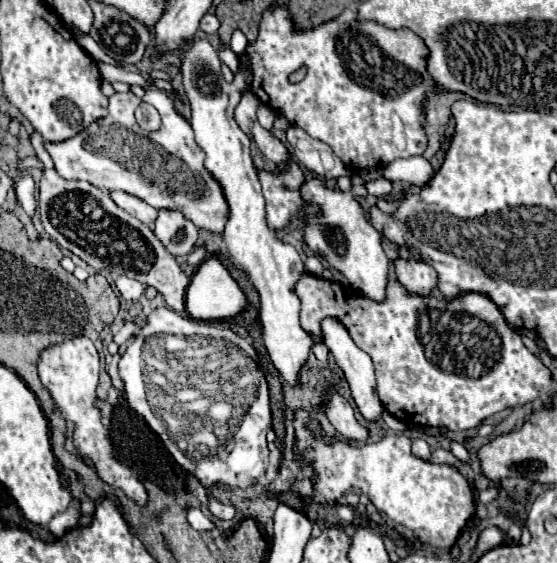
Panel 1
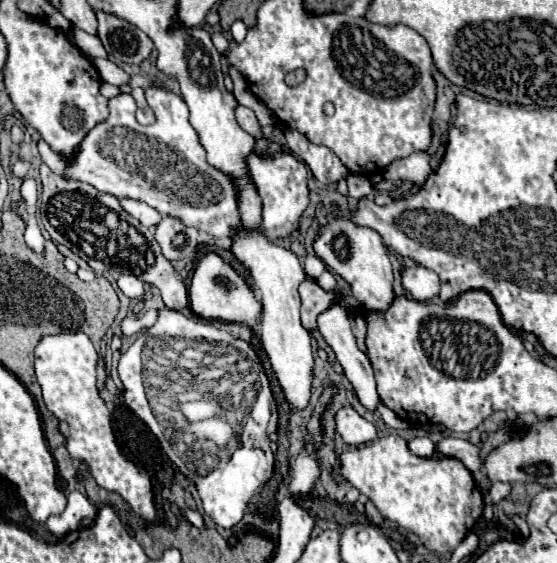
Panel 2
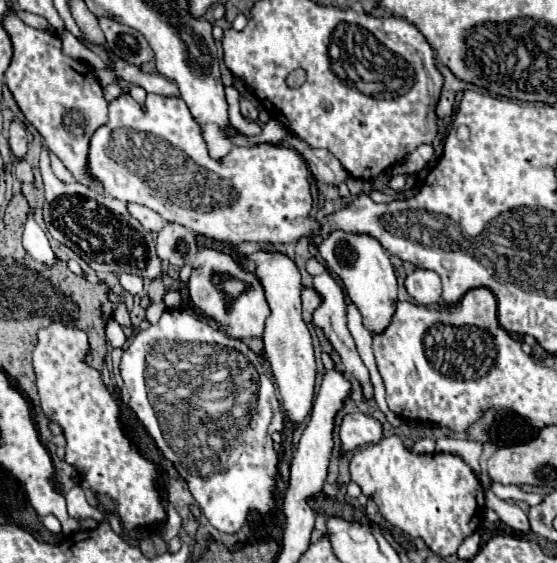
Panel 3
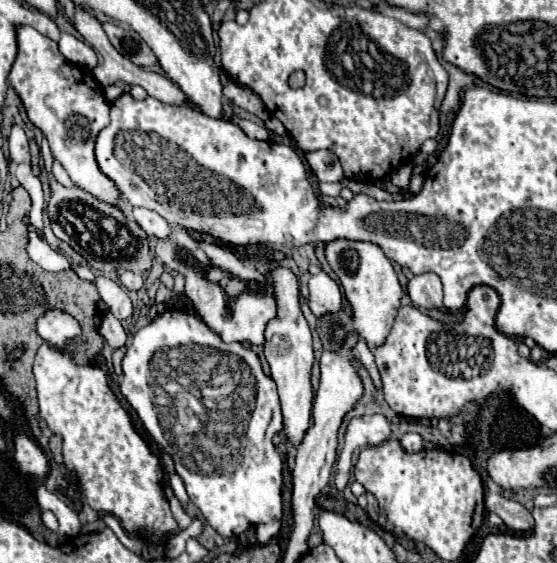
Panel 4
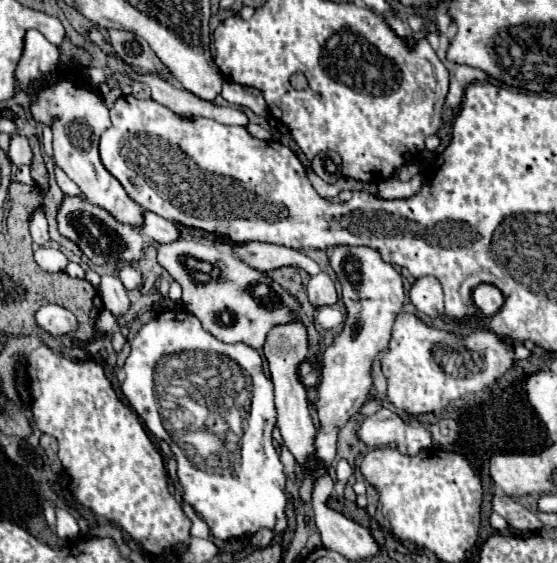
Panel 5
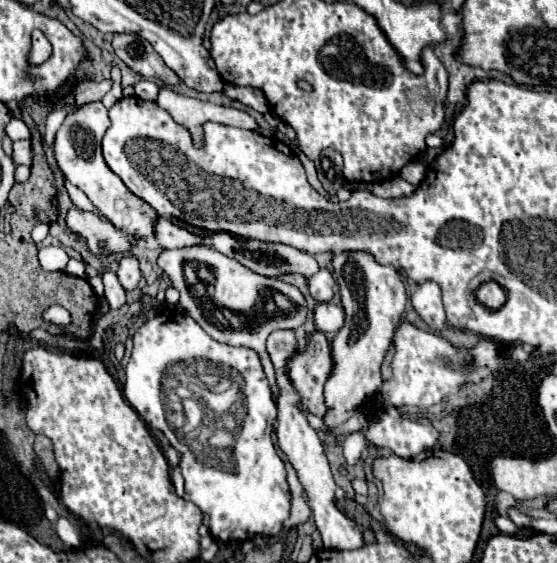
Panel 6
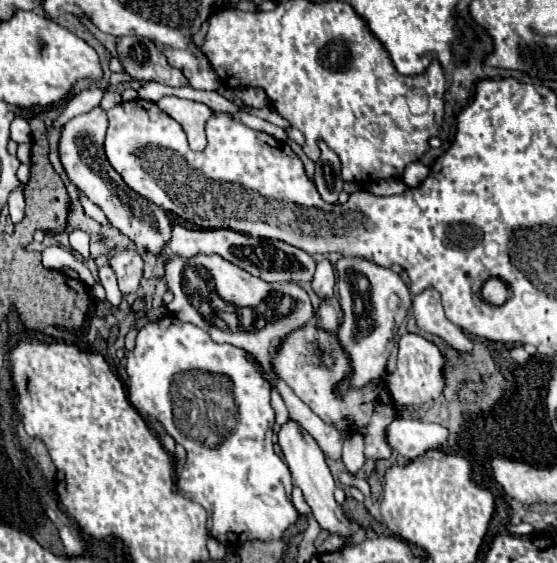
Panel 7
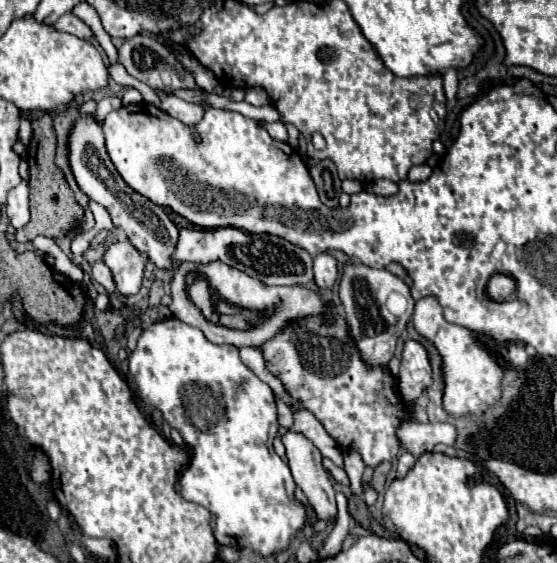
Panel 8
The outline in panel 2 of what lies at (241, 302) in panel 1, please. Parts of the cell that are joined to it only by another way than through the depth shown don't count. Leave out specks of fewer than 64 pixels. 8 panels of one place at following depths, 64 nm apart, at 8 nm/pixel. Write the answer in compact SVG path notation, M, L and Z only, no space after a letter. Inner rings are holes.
M220 258L218 266L202 266L198 264L190 286L188 286L190 308L196 316L204 320L222 320L222 322L238 322L242 326L256 326L256 318L260 316L260 302L254 290Z

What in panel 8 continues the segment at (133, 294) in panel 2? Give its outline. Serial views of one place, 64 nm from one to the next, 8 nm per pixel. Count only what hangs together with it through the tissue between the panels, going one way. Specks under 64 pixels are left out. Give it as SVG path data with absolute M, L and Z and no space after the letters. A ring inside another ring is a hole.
M120 240L108 246L104 254L104 262L112 270L112 276L120 294L124 296L138 294L142 286L144 258L128 240Z

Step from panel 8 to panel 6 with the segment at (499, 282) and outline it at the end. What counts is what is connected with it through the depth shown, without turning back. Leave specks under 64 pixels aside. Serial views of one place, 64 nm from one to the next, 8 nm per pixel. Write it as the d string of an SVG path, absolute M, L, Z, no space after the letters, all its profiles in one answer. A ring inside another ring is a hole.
M484 282L476 290L476 298L478 298L478 302L482 306L486 306L490 310L498 310L506 302L506 294L504 294L504 290L496 282Z

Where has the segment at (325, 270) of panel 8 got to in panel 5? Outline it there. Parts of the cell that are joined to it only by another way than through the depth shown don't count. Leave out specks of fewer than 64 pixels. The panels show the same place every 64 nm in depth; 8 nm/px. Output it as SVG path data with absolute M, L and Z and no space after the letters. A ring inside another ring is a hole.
M320 272L316 276L310 278L308 282L308 300L314 308L322 308L322 306L334 306L338 302L338 292L334 282L330 280L328 274Z

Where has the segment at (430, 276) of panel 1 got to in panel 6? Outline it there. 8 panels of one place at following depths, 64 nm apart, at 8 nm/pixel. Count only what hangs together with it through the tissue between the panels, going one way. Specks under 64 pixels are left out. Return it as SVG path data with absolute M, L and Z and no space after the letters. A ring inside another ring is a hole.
M424 282L416 288L412 294L412 306L414 310L422 316L422 320L432 328L432 330L442 330L446 328L446 314L442 306L442 292L436 282Z

